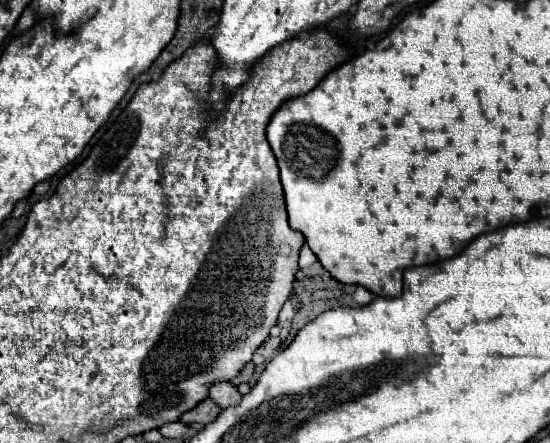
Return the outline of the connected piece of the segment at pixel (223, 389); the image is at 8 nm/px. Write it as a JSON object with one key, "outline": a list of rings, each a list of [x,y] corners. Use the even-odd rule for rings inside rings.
{"outline":[[[215,383],[211,389],[209,389],[209,397],[221,407],[229,407],[229,405],[235,405],[239,403],[241,399],[241,393],[237,391],[237,387],[233,383]]]}

